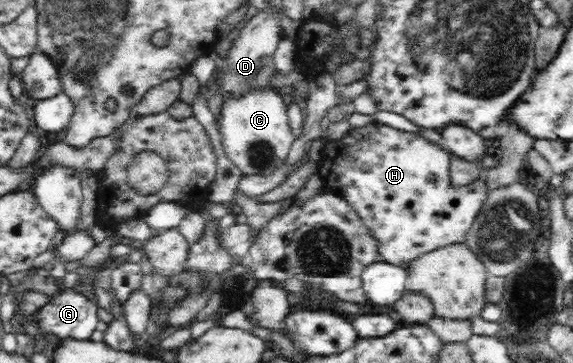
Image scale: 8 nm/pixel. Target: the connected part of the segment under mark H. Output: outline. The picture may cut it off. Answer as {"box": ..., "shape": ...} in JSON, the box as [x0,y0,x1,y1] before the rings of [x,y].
{"box":[318,123,489,268],"shape":[[[371,123],[360,128],[351,128],[343,137],[337,140],[325,140],[318,167],[319,176],[323,180],[325,190],[341,198],[345,195],[345,201],[349,201],[351,207],[355,208],[355,211],[358,212],[359,218],[363,220],[363,223],[366,224],[366,226],[370,228],[370,231],[373,232],[373,235],[377,237],[378,243],[381,244],[378,246],[377,261],[392,263],[402,268],[406,268],[415,259],[430,251],[463,243],[466,240],[467,232],[474,222],[475,215],[481,211],[483,203],[485,203],[485,200],[488,198],[489,189],[485,187],[484,181],[471,182],[469,186],[463,187],[455,187],[454,184],[451,183],[450,153],[442,145],[432,143],[419,135],[413,134],[413,132],[395,129],[378,123]]]}

